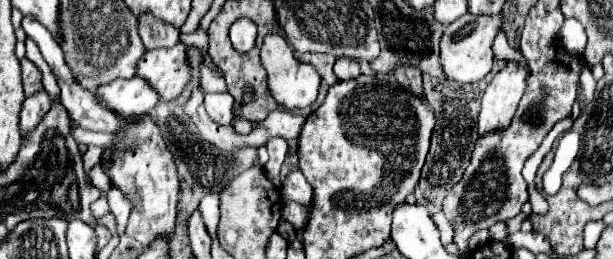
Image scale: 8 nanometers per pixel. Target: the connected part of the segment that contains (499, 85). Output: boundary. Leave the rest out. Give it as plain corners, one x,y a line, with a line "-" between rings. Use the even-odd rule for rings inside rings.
508,62
506,68
492,78
482,96
482,110
478,116
480,136
510,126
518,102
526,90
526,78
528,70
514,62

